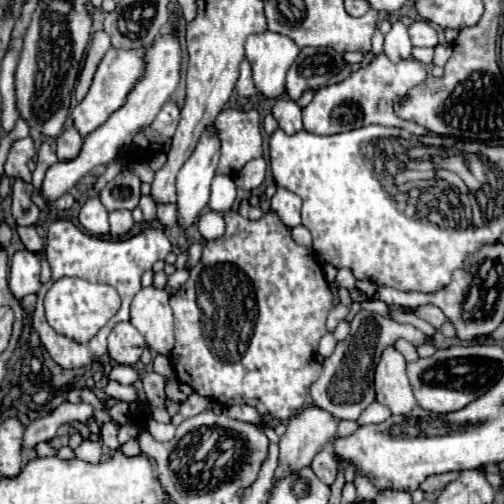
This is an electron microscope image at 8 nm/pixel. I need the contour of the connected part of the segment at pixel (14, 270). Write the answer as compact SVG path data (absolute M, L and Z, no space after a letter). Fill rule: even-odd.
M29 250L15 252L15 256L11 260L9 288L17 300L25 298L27 294L35 294L41 288L39 258L33 252L29 252Z

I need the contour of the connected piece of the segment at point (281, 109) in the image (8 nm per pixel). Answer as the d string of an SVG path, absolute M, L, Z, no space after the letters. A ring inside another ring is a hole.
M279 98L273 106L273 118L279 122L279 128L287 134L295 134L303 130L301 124L301 108L289 100L289 98Z

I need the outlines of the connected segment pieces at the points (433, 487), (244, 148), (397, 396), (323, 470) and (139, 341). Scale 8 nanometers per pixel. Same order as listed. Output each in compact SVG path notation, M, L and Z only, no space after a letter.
M447 472L447 474L437 474L437 476L429 476L423 484L421 484L421 490L425 494L433 494L433 492L441 492L449 482L457 480L459 478L459 472Z
M223 110L213 124L215 136L221 140L217 174L233 178L249 160L263 154L261 118L257 110Z
M393 346L383 352L375 368L375 394L377 402L387 406L391 414L409 414L417 406L405 374L405 358Z
M321 450L321 452L315 456L311 468L313 468L313 472L317 474L317 478L319 478L323 484L327 484L327 486L331 486L331 484L335 482L335 478L337 478L337 462L335 462L335 458L331 456L331 452L327 452L327 450Z
M119 322L109 334L109 356L117 364L133 366L145 348L143 336L129 322Z

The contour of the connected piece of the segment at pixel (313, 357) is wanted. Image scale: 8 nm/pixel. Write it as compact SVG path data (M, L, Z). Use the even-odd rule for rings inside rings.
M267 210L257 222L237 212L223 214L223 218L227 218L225 234L205 244L203 256L191 270L189 280L181 292L171 296L177 340L171 352L171 366L179 382L189 384L199 396L217 400L225 408L249 404L259 414L283 422L293 418L305 404L309 386L323 370L317 346L327 332L325 320L333 308L331 290L325 274L321 276L315 254L291 238L291 230L273 210Z

